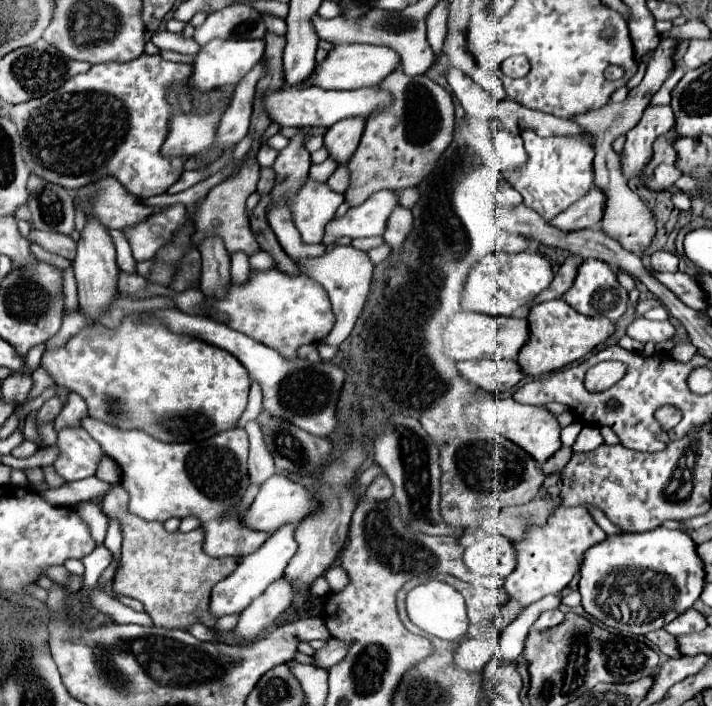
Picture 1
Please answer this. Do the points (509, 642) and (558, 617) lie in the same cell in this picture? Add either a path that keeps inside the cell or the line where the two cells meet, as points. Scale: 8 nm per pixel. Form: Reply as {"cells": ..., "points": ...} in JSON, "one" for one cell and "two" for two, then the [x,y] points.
{"cells":"two","points":[[531,630],[532,625],[534,625],[534,623],[538,620],[538,617],[542,613],[544,613],[544,611],[554,610],[559,607],[562,607]]}

